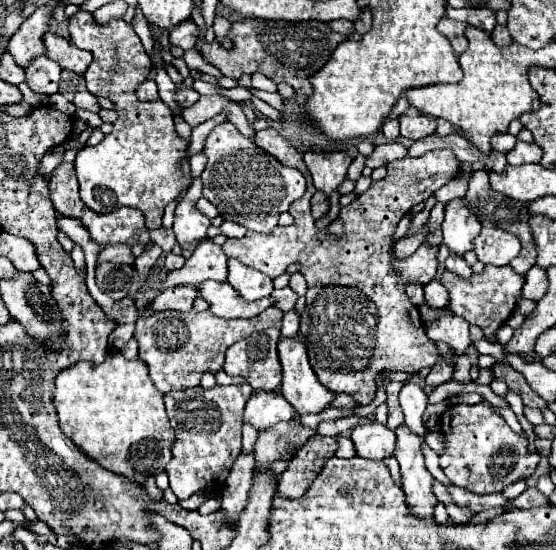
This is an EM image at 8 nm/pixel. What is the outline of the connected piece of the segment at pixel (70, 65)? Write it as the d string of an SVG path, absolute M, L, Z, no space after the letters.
M45 32L43 42L47 46L47 58L57 62L63 70L71 70L75 74L85 74L87 66L93 60L91 52L77 48L73 42L69 42L53 32Z

